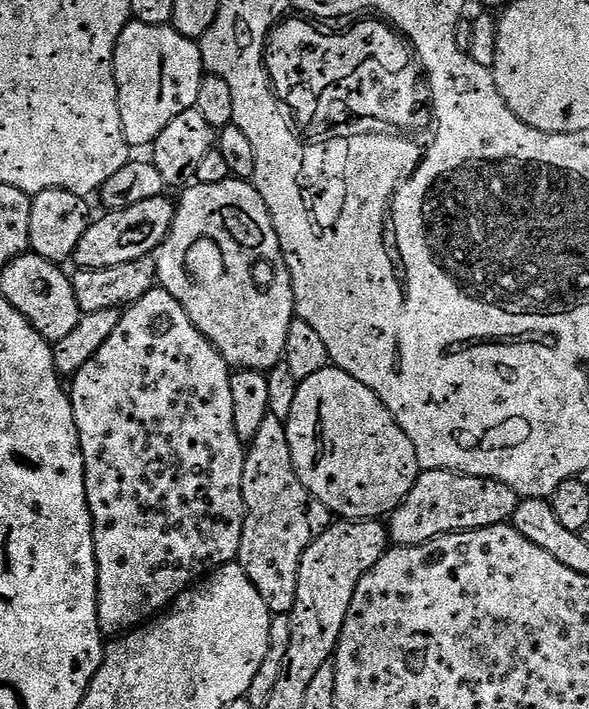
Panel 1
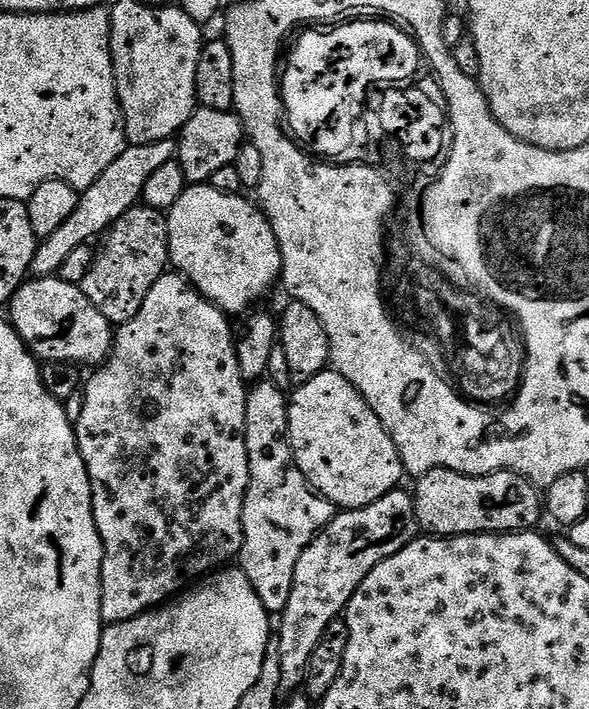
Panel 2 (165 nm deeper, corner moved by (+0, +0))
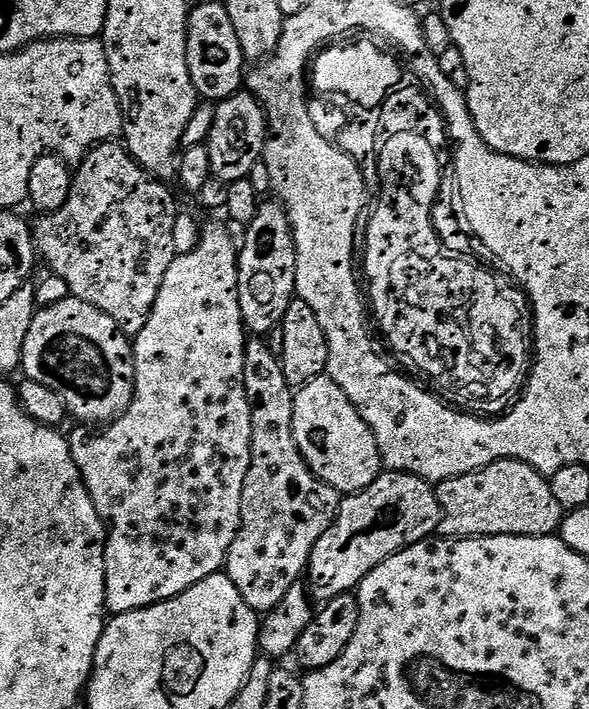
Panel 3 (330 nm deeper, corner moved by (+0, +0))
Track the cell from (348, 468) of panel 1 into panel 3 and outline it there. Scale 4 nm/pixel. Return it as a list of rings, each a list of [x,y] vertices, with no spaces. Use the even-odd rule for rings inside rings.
[[[326,374],[314,378],[314,382],[302,386],[293,395],[292,405],[298,450],[319,480],[341,494],[361,492],[377,480],[382,471],[382,461],[376,436],[334,381]]]

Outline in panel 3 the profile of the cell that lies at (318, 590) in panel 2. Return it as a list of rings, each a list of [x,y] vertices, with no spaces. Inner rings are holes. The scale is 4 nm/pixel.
[[[381,471],[380,476],[366,490],[345,495],[336,512],[336,520],[318,538],[314,550],[308,559],[306,569],[306,584],[310,589],[313,601],[327,602],[340,596],[344,592],[359,589],[360,583],[386,558],[398,554],[403,548],[414,546],[418,542],[429,539],[440,526],[440,503],[436,497],[436,489],[422,476],[415,476],[409,472]]]

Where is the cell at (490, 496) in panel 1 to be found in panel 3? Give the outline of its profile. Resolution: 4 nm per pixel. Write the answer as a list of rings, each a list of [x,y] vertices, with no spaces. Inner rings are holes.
[[[499,460],[479,472],[462,474],[435,485],[440,503],[439,535],[444,538],[467,538],[470,536],[551,536],[559,533],[560,522],[566,513],[558,506],[549,477],[531,468],[521,460]]]

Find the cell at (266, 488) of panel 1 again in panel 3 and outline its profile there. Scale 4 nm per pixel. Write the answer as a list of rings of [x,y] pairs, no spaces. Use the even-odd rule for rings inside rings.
[[[252,338],[245,343],[244,381],[252,407],[252,449],[250,470],[242,490],[240,529],[228,551],[226,571],[234,586],[238,586],[238,594],[246,598],[249,606],[258,614],[266,614],[278,606],[282,598],[286,598],[286,590],[290,590],[290,586],[301,583],[318,538],[322,538],[322,534],[326,534],[326,530],[336,520],[342,496],[312,473],[311,466],[298,450],[298,442],[294,438],[294,389],[286,382],[280,358],[271,353],[263,339]]]

